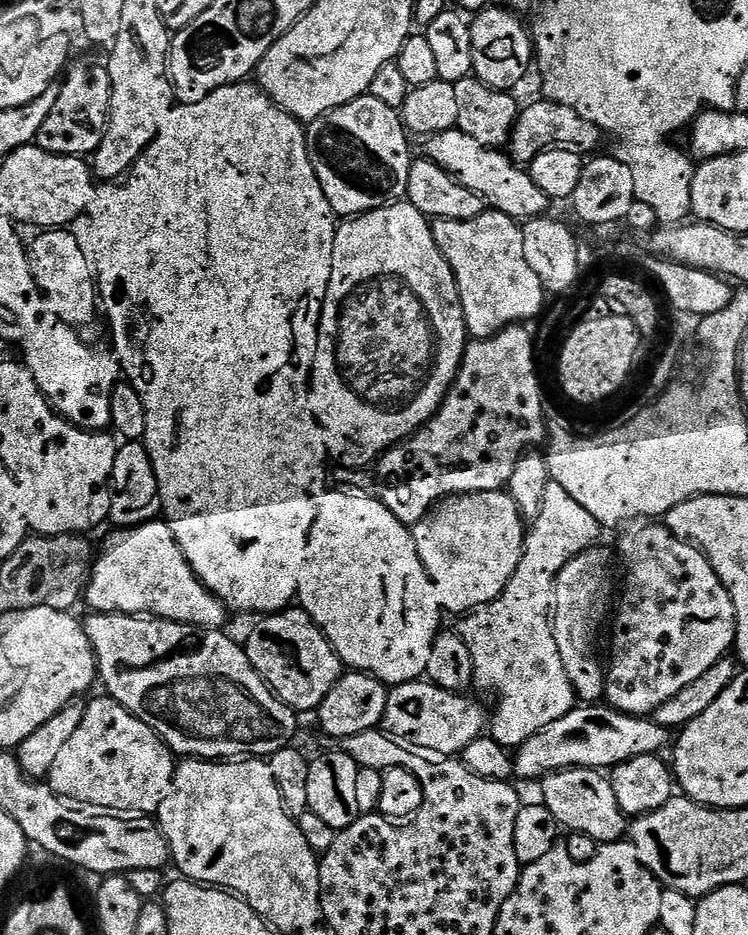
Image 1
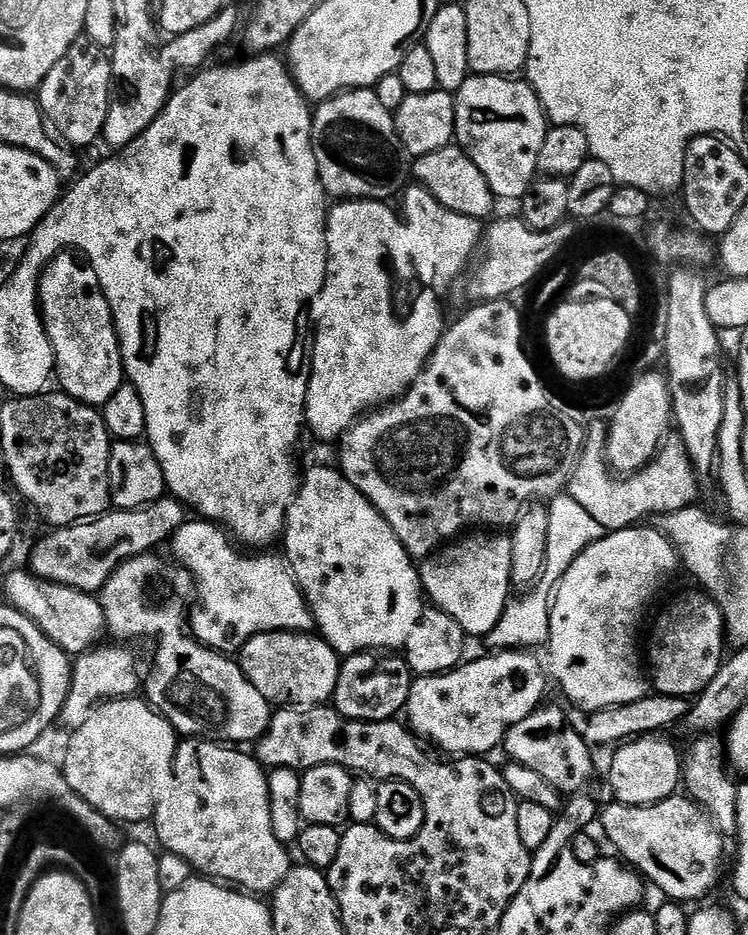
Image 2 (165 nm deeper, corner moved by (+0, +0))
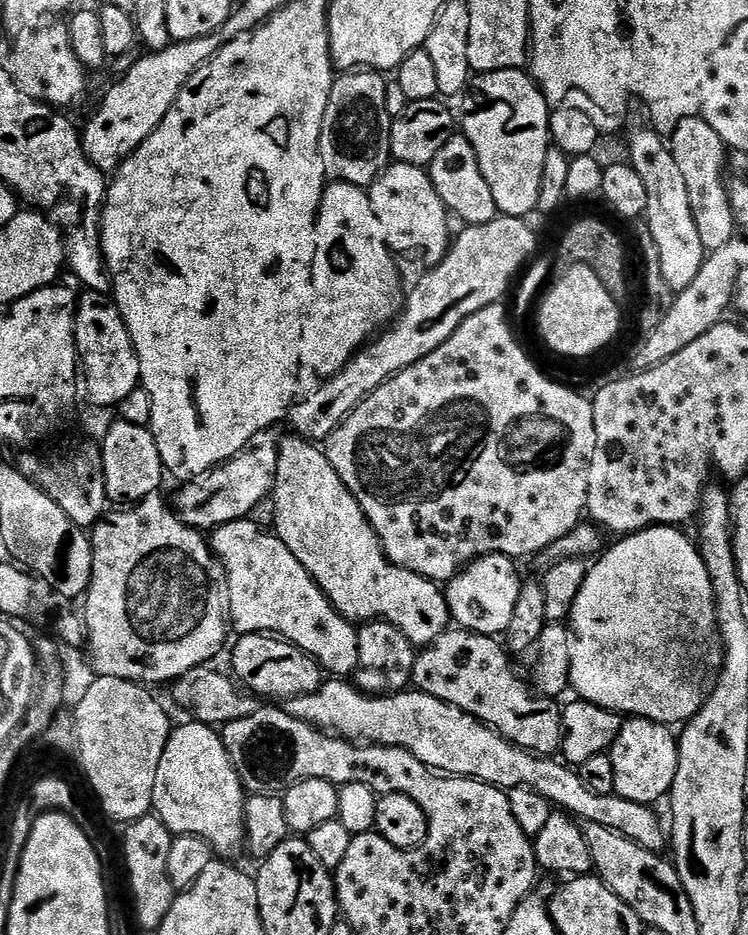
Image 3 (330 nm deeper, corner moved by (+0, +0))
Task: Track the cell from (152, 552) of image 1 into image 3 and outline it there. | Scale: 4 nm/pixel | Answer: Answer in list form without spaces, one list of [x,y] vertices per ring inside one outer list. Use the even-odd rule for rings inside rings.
[[[249,518],[226,522],[210,536],[212,552],[220,559],[228,579],[231,627],[240,634],[258,632],[288,640],[313,656],[325,673],[336,678],[351,677],[360,667],[357,625],[337,612],[288,547],[254,521]]]

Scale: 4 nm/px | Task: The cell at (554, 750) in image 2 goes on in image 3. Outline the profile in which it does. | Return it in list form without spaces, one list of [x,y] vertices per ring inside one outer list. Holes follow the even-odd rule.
[[[449,630],[417,655],[416,665],[412,667],[411,683],[419,691],[434,698],[442,698],[442,702],[466,710],[466,714],[478,718],[489,728],[506,737],[514,746],[524,748],[535,756],[555,757],[564,743],[564,717],[561,705],[555,699],[537,694],[527,683],[524,685],[516,677],[512,663],[513,657],[497,637],[479,636],[477,632],[467,630]]]

